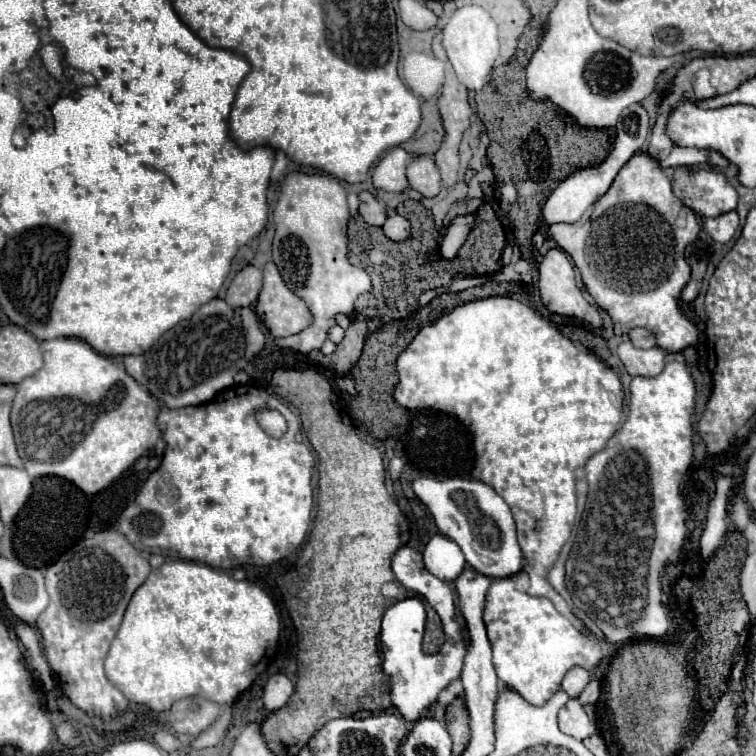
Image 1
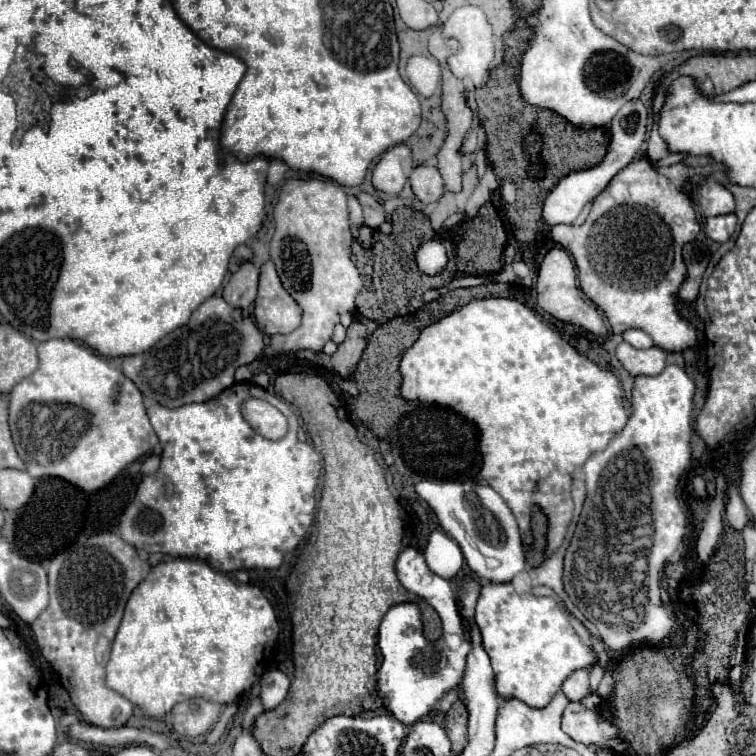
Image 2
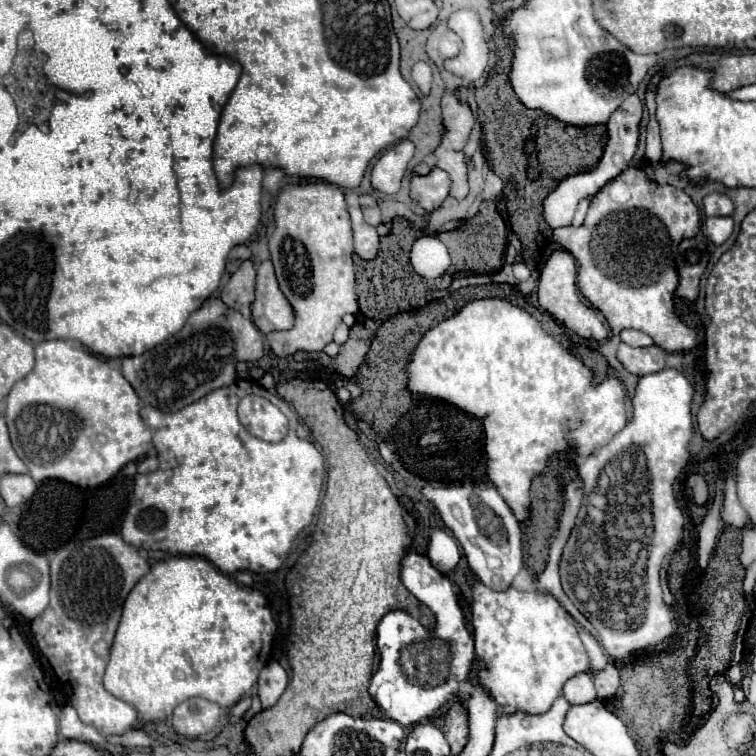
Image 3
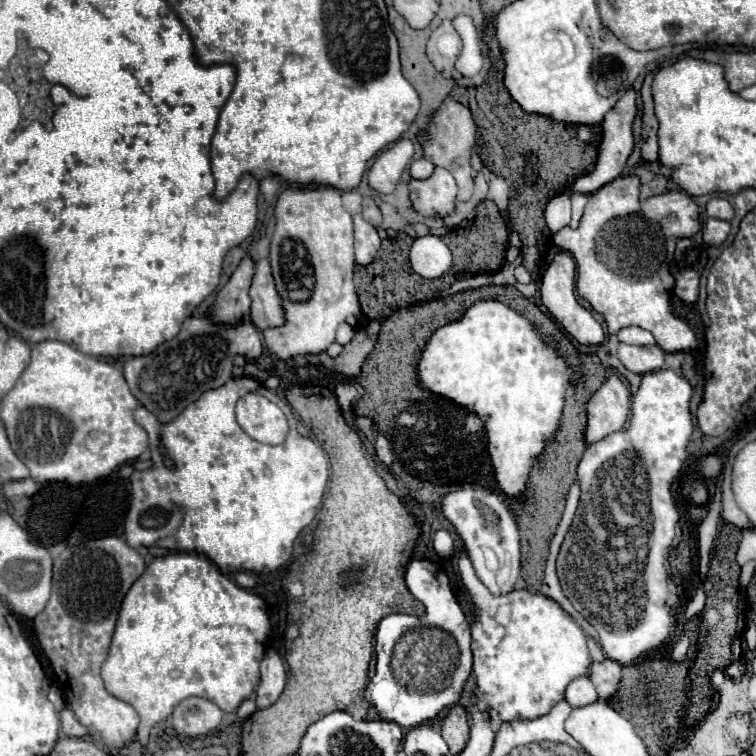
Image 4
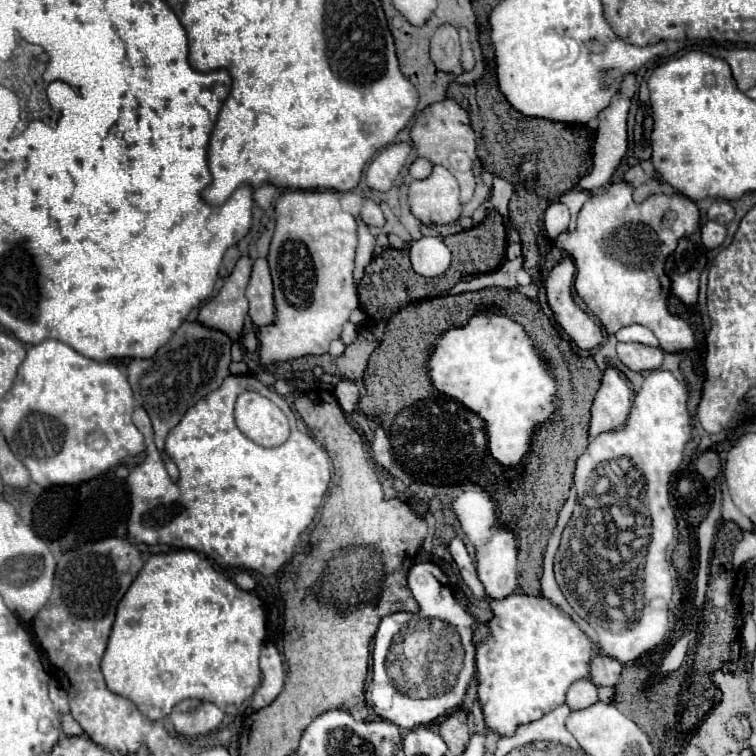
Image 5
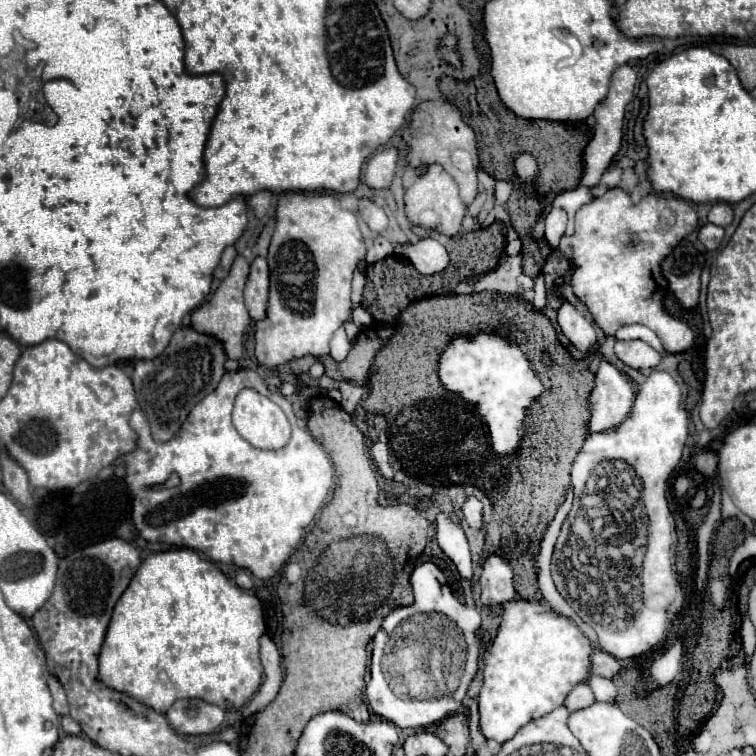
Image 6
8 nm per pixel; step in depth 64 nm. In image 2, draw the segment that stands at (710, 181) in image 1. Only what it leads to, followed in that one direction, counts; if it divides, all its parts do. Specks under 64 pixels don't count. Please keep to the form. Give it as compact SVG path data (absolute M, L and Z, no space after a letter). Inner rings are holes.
M704 182L696 194L696 202L706 216L720 216L734 212L734 196L718 182Z

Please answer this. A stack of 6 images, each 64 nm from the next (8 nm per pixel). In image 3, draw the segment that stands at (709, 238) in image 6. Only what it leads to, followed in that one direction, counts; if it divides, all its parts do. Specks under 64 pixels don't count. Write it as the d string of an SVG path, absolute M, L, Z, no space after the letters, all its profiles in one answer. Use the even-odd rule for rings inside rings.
M730 216L722 218L706 218L706 224L704 224L704 234L710 242L714 244L724 244L728 240L728 236L732 234L732 228L734 228L734 222Z

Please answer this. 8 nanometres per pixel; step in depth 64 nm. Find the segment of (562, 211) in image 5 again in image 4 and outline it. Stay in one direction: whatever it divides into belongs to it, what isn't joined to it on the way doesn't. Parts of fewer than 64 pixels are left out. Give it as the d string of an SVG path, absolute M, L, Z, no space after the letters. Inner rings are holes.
M568 192L552 198L544 210L544 218L548 230L556 234L560 228L570 224L570 196Z

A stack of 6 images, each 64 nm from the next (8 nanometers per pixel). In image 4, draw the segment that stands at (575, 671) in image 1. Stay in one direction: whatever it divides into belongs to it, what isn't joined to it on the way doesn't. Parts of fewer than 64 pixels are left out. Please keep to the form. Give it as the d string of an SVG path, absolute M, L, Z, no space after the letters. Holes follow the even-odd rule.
M580 676L580 678L572 680L566 688L566 702L572 708L582 708L596 700L598 700L598 694L596 694L596 688L588 676Z

